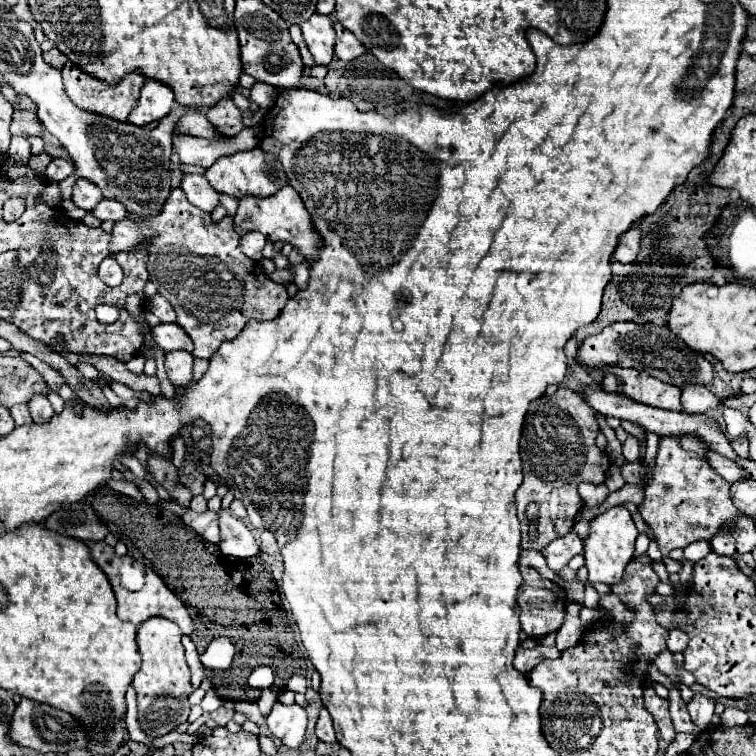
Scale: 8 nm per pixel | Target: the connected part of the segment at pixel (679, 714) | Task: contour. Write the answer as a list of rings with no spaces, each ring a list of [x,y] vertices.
[[[663,679],[661,683],[665,683],[665,687],[669,689],[669,705],[671,705],[671,721],[673,721],[673,727],[677,733],[693,733],[693,735],[699,735],[701,729],[691,723],[689,719],[689,713],[687,713],[687,705],[683,703],[679,691],[675,687],[671,687],[671,683],[667,679]]]

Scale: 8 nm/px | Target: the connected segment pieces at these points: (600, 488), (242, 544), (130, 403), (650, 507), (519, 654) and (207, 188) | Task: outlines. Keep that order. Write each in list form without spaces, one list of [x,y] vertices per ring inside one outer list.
[[[581,483],[579,485],[579,495],[585,501],[585,507],[597,507],[605,501],[605,497],[609,495],[605,485],[591,485],[591,483]]]
[[[219,511],[219,529],[221,529],[221,543],[219,551],[229,557],[247,559],[259,555],[259,545],[253,537],[253,533],[247,529],[247,525],[233,517],[229,511]]]
[[[110,380],[109,386],[116,395],[121,398],[122,405],[131,410],[136,409],[139,402],[138,392],[133,391],[126,385],[117,383],[113,380]]]
[[[697,435],[659,437],[655,467],[651,479],[645,483],[643,519],[653,529],[663,555],[699,539],[709,541],[725,523],[743,515],[729,495],[731,485],[711,469],[705,457],[707,451],[709,445]]]
[[[537,645],[533,649],[523,649],[517,647],[515,651],[515,659],[513,659],[513,667],[527,675],[537,663],[541,663],[543,659],[557,659],[561,655],[561,651],[557,647],[545,647],[545,645]]]
[[[185,175],[181,189],[195,207],[207,213],[211,213],[219,205],[219,193],[211,187],[211,183],[203,175]]]

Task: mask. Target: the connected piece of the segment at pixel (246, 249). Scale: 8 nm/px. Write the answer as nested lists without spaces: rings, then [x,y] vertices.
[[[247,233],[241,237],[241,251],[249,257],[249,259],[255,259],[255,261],[261,261],[263,255],[263,247],[265,247],[265,237],[259,235],[259,233]]]

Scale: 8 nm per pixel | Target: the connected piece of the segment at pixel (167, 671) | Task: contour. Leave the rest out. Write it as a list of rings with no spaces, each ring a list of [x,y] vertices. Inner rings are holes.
[[[149,619],[137,627],[137,647],[141,653],[141,669],[133,679],[133,687],[137,691],[137,721],[141,731],[155,739],[175,731],[189,717],[187,697],[193,693],[191,673],[185,663],[181,631],[175,623],[167,619]]]

